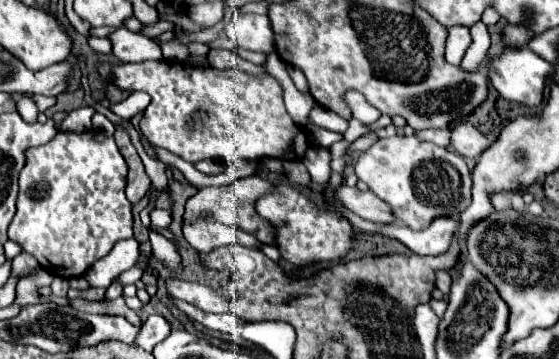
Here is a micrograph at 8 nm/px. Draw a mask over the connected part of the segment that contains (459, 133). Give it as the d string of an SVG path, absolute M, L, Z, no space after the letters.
M462 120L462 122L458 122L458 124L452 126L450 144L452 144L452 150L458 152L460 156L476 158L476 156L480 156L484 152L486 138L470 122Z

